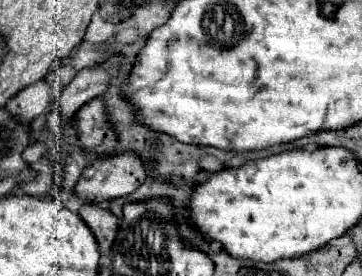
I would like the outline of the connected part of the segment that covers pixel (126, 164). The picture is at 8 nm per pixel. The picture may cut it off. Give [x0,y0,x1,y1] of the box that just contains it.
[74,152,144,204]

